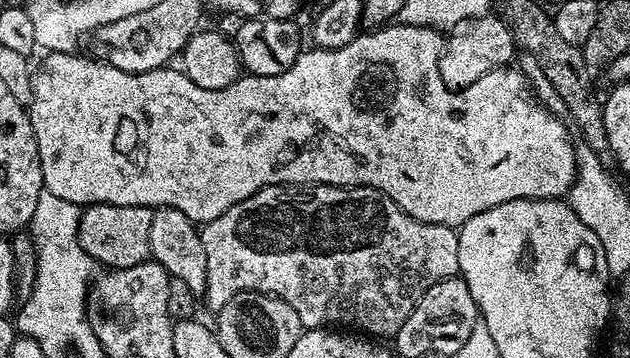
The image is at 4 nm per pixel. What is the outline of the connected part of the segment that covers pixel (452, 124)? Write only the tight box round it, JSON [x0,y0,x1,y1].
[29,24,576,228]

